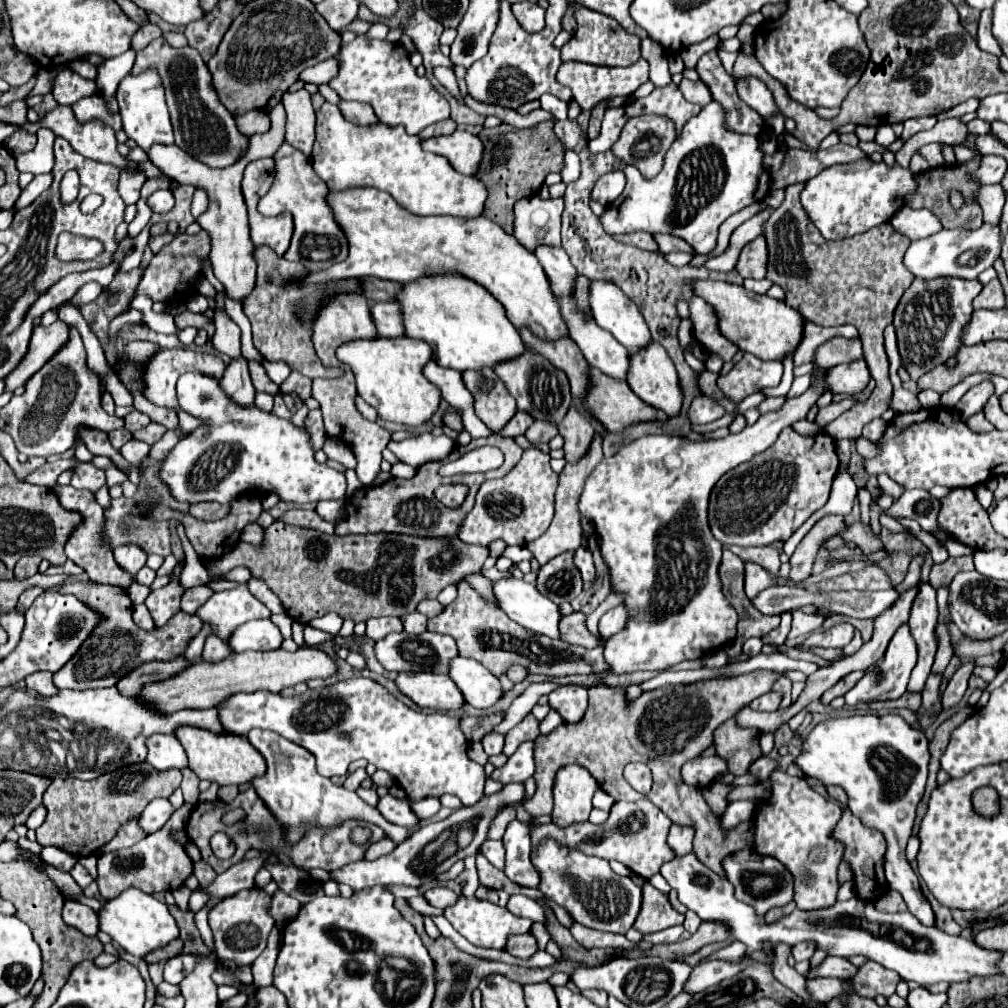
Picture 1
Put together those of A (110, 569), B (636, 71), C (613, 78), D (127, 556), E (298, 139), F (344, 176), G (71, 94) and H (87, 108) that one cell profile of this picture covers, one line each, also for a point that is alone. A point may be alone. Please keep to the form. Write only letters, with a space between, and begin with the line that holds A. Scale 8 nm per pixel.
A
B C
D
E
F
G
H

